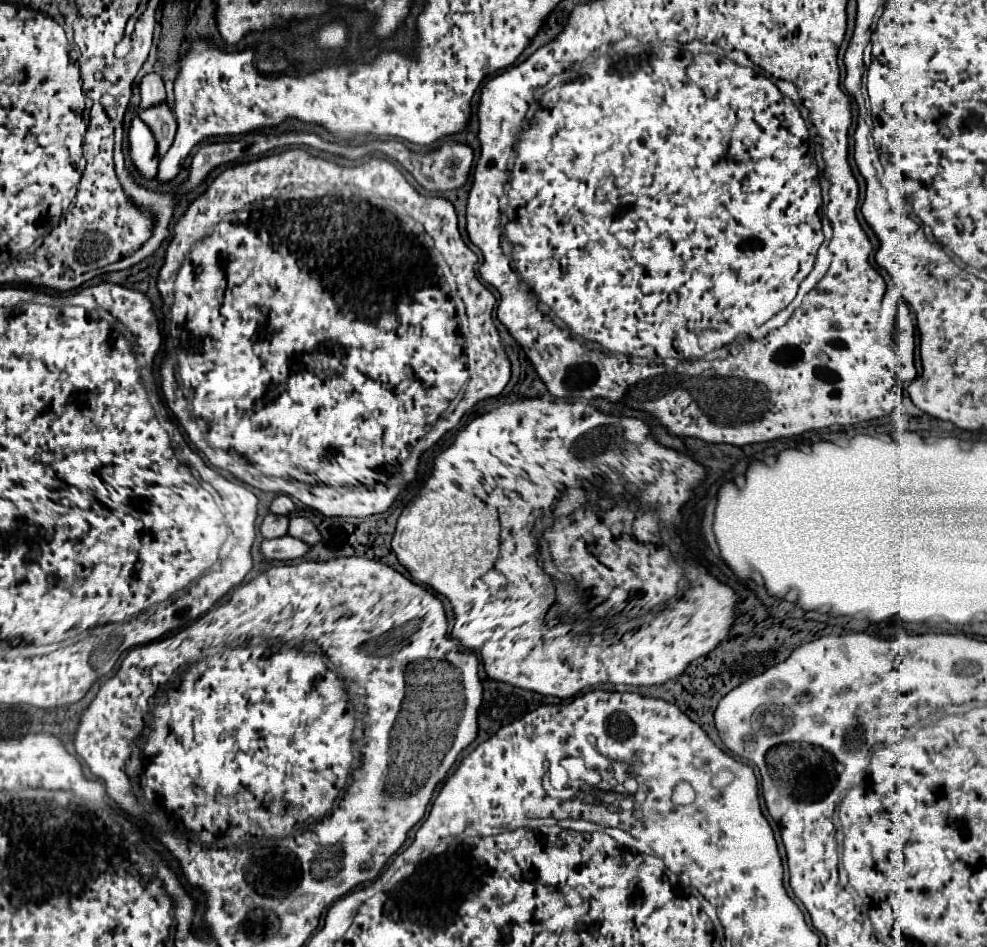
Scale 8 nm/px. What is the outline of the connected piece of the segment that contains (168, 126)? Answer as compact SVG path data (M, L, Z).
M158 103L156 107L142 109L138 115L152 129L158 141L158 155L162 157L170 149L176 135L176 127L178 127L172 109L168 107L168 103Z

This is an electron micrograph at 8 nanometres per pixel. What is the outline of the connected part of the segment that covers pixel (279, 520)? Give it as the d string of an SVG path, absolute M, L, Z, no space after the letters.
M270 513L270 515L262 521L260 529L262 529L262 535L264 535L266 539L282 537L282 535L288 533L288 515L274 515L274 513Z

